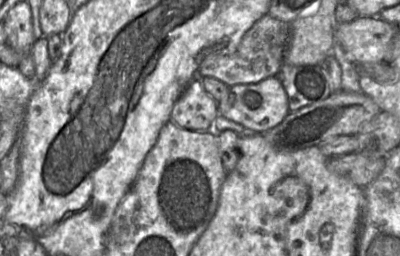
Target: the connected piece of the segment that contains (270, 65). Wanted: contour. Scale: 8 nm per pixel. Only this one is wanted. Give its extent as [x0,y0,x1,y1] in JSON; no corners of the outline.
[198,16,290,86]

